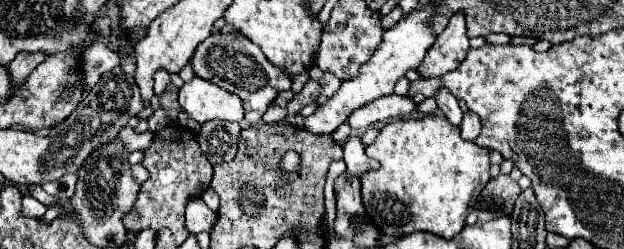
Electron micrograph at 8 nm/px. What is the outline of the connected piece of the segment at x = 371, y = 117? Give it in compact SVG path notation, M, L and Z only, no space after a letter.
M387 95L387 97L381 97L381 99L375 99L373 103L367 103L359 109L355 109L351 115L349 115L349 125L355 129L355 131L363 131L367 129L369 125L377 123L377 121L385 121L385 119L397 119L397 117L403 117L403 115L409 115L413 113L415 109L415 103L413 99L409 97L399 97L399 95Z

